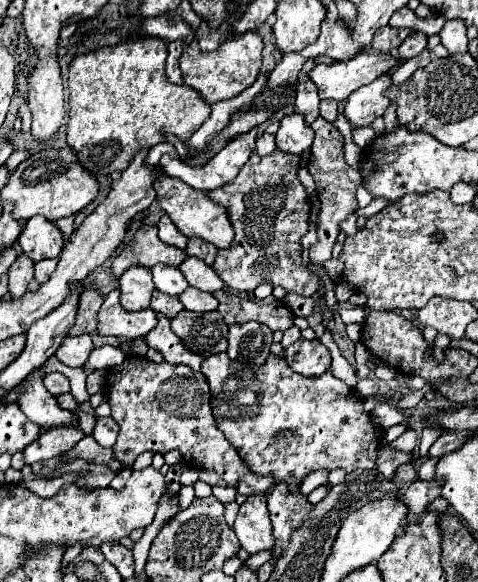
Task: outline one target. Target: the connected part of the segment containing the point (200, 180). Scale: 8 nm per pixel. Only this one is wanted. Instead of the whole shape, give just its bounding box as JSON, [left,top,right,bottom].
[160,128,258,192]

